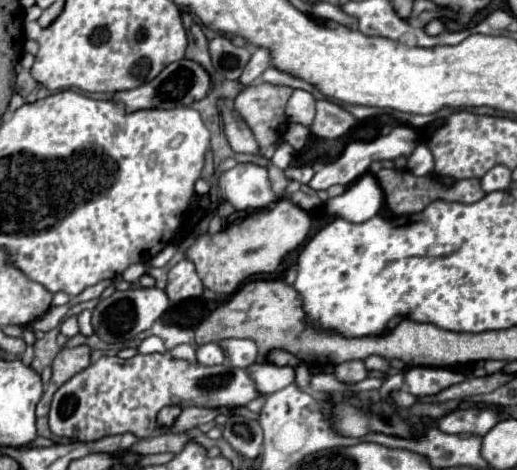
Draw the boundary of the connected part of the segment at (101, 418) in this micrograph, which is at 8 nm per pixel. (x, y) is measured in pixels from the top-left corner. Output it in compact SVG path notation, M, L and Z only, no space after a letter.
M139 353L131 359L121 359L117 355L101 357L57 389L49 411L49 429L59 437L77 441L97 441L107 435L123 433L149 439L157 429L155 419L163 407L243 407L257 395L259 391L247 371L227 363L205 367L161 353Z

